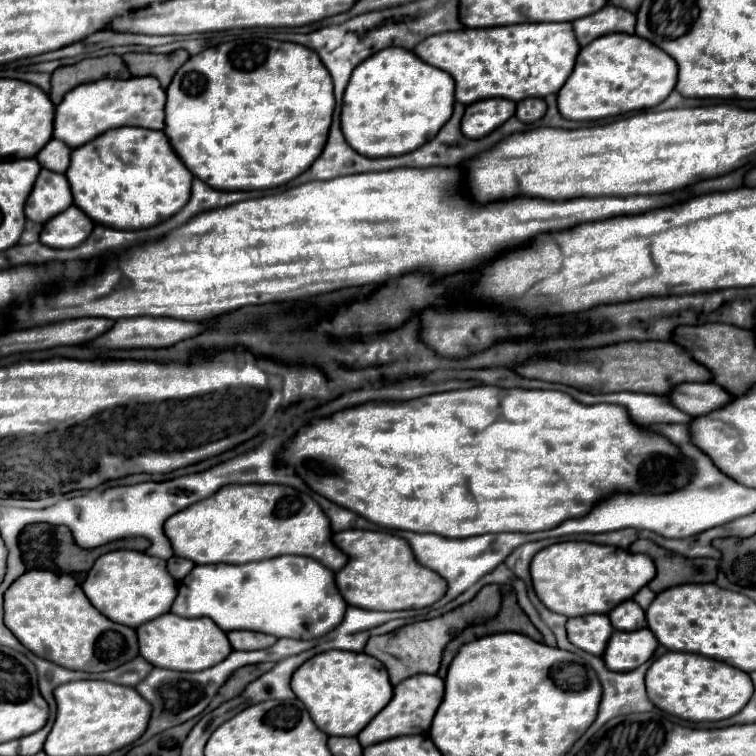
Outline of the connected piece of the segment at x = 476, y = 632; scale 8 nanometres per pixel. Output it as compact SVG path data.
M502 586L502 608L500 612L484 622L484 624L476 624L476 626L468 626L466 632L456 638L454 644L450 644L452 650L456 650L458 646L470 642L470 640L476 640L476 638L482 638L486 634L496 634L496 632L522 632L526 636L530 636L532 640L538 640L542 642L542 634L534 628L534 624L528 620L528 616L522 612L522 608L518 606L518 600L516 600L516 594L510 586Z

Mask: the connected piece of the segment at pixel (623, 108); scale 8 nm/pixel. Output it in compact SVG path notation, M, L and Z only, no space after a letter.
M606 34L584 46L574 72L558 92L558 110L568 120L602 120L658 106L674 90L676 60L636 34Z

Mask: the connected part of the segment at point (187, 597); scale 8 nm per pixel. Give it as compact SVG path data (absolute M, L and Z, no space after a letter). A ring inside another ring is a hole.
M276 556L248 564L206 564L180 580L172 612L178 616L210 616L224 632L251 630L276 638L314 640L334 630L346 612L346 600L334 584L334 572L314 558Z

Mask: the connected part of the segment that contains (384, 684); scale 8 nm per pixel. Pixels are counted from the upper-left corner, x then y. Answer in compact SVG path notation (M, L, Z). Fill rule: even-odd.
M328 650L312 656L294 672L290 686L318 728L328 736L358 736L392 696L392 684L380 660L344 650Z

